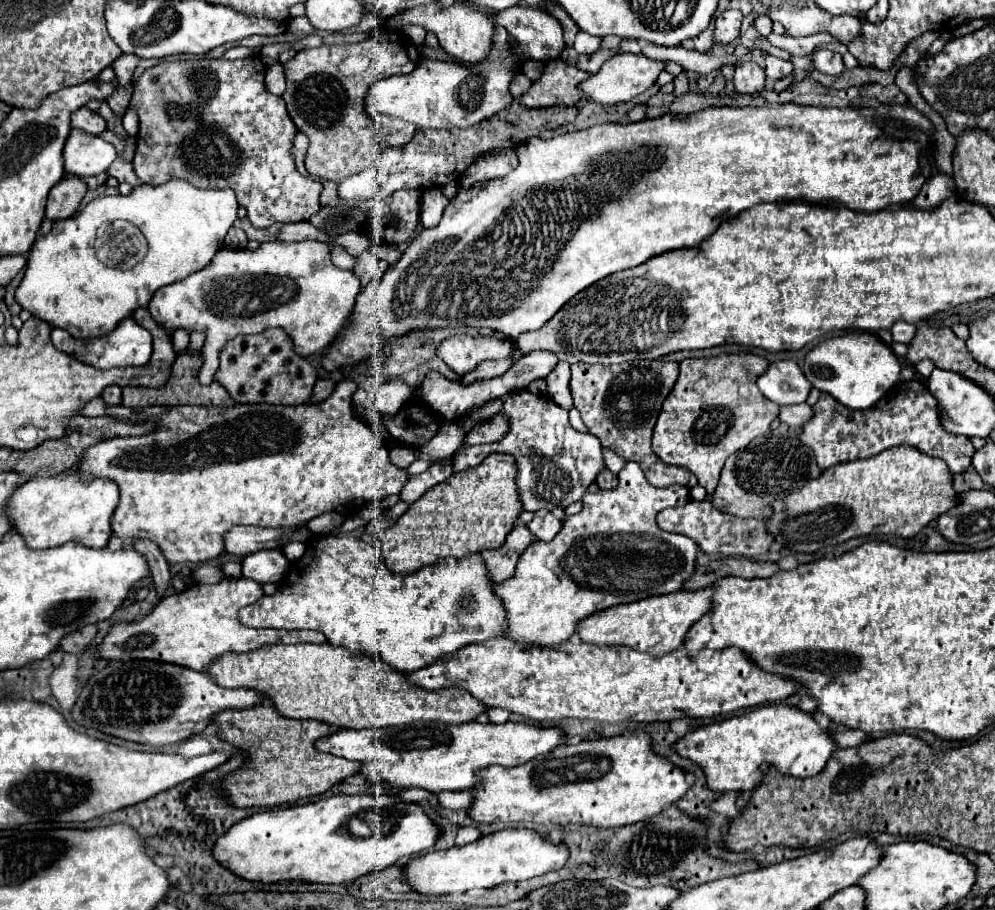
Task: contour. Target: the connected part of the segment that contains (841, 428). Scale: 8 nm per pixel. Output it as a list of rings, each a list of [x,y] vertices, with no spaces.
[[[921,379],[897,383],[885,397],[879,399],[877,405],[869,407],[869,411],[849,411],[849,407],[841,407],[841,403],[829,399],[829,395],[821,395],[813,405],[813,417],[803,425],[799,439],[813,449],[817,465],[821,469],[849,459],[865,459],[885,449],[907,443],[925,455],[945,459],[951,475],[959,475],[969,469],[971,457],[975,453],[969,437],[949,435],[941,429],[937,399],[933,399]]]

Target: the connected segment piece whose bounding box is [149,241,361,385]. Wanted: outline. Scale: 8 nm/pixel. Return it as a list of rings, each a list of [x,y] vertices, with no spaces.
[[[267,241],[261,243],[255,251],[247,249],[227,249],[221,247],[217,255],[211,259],[209,267],[195,271],[193,275],[171,283],[169,287],[161,287],[149,301],[149,311],[169,335],[175,329],[185,329],[189,333],[201,331],[205,333],[203,345],[203,367],[199,371],[199,381],[203,385],[213,383],[215,373],[219,369],[219,353],[225,343],[237,335],[255,335],[265,331],[267,327],[281,327],[293,339],[293,349],[301,357],[309,357],[313,353],[323,351],[329,343],[333,343],[339,329],[345,325],[355,297],[361,291],[361,281],[353,271],[339,269],[331,263],[331,247],[319,241],[303,241],[303,243],[279,243]]]

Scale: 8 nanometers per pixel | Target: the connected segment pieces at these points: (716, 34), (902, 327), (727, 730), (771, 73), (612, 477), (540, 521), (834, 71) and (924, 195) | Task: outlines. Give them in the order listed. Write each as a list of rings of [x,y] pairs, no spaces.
[[[727,9],[715,19],[715,31],[713,31],[713,45],[731,45],[739,37],[743,15],[739,9]]]
[[[905,321],[895,323],[893,329],[891,329],[891,335],[893,335],[893,341],[909,345],[909,341],[915,337],[915,325],[909,325],[909,323],[905,323]]]
[[[767,705],[717,723],[701,725],[681,737],[673,749],[701,767],[711,791],[723,793],[755,789],[761,783],[759,767],[763,763],[771,763],[777,771],[793,777],[813,777],[825,767],[827,759],[835,751],[835,743],[813,715],[807,715],[797,707]]]
[[[767,55],[765,63],[767,63],[765,71],[767,71],[767,77],[771,81],[779,81],[779,79],[783,79],[783,77],[787,77],[787,75],[791,75],[795,71],[791,61],[783,61],[783,59],[773,57],[773,55]]]
[[[609,469],[599,471],[599,475],[597,475],[595,481],[597,481],[597,485],[603,487],[603,489],[613,489],[613,487],[617,487],[617,475],[611,473]]]
[[[549,512],[545,517],[535,515],[527,526],[539,540],[550,541],[561,530],[562,521]]]
[[[817,49],[813,53],[813,61],[815,61],[815,69],[825,75],[841,75],[845,71],[841,55],[835,55],[833,51],[827,49]]]
[[[935,173],[931,181],[925,183],[925,187],[919,191],[917,199],[909,203],[907,207],[919,207],[919,209],[935,209],[955,191],[955,181],[943,173]]]

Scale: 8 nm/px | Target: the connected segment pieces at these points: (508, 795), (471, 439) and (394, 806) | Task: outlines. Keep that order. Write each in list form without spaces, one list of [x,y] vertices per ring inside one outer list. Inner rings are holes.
[[[645,731],[623,733],[611,739],[581,741],[577,745],[559,745],[549,755],[539,755],[529,763],[517,767],[485,767],[481,771],[481,783],[471,787],[473,801],[469,807],[469,817],[475,823],[553,823],[553,825],[591,825],[591,827],[623,827],[637,821],[645,821],[661,813],[665,807],[673,805],[687,793],[689,785],[685,773],[653,753],[651,737]]]
[[[497,415],[495,419],[491,419],[485,425],[473,427],[467,435],[465,435],[465,443],[469,445],[479,445],[479,443],[493,443],[495,439],[501,439],[507,433],[507,419]]]
[[[335,795],[305,805],[257,811],[241,819],[215,841],[213,857],[247,881],[351,883],[401,857],[431,849],[437,837],[439,827],[415,803],[403,803],[391,795]],[[355,815],[371,823],[371,837],[359,839],[349,833],[347,823]]]

